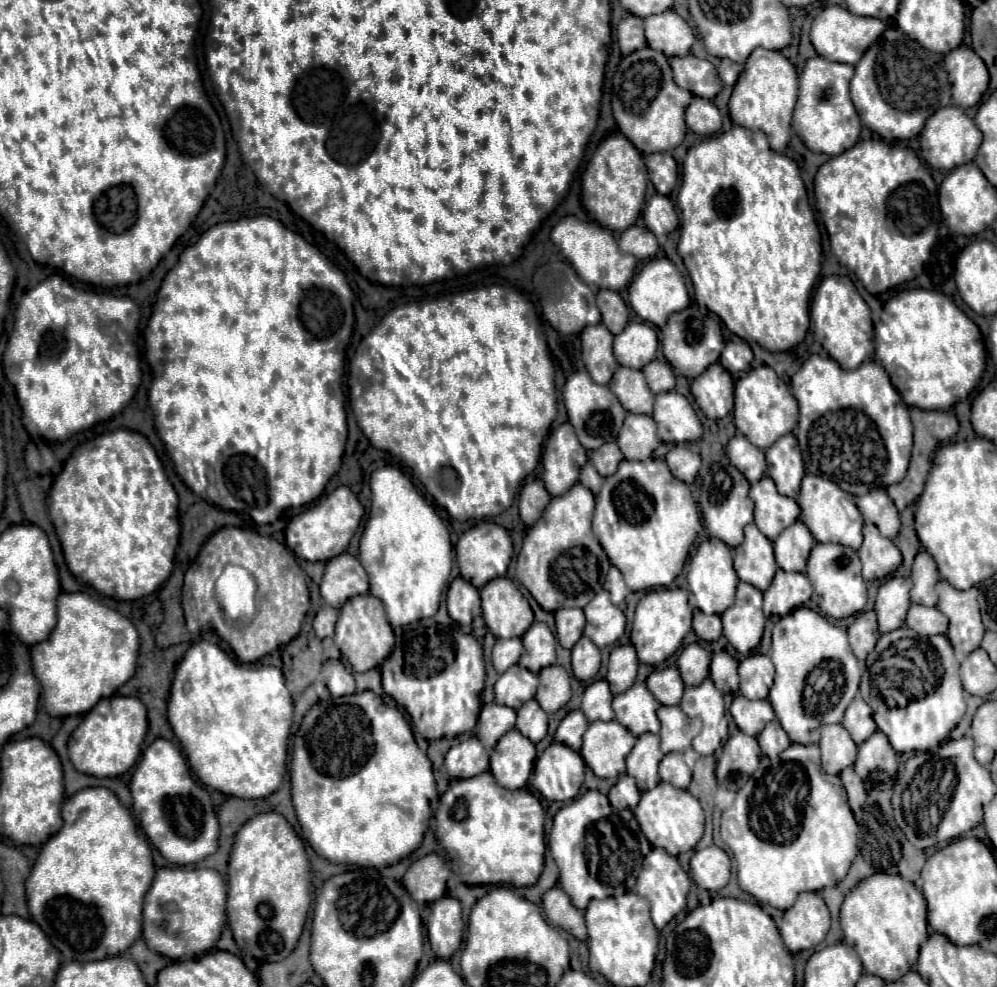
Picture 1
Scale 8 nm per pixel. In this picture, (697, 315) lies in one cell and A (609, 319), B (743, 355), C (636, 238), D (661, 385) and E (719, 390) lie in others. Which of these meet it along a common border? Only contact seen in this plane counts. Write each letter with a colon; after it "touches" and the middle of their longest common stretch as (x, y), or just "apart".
A: apart
B: touches (721, 352)
C: apart
D: touches (669, 365)
E: touches (704, 370)

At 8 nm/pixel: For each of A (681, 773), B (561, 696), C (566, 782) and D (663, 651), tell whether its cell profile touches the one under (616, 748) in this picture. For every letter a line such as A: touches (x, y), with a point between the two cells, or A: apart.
A: apart
B: apart
C: touches (582, 758)
D: apart

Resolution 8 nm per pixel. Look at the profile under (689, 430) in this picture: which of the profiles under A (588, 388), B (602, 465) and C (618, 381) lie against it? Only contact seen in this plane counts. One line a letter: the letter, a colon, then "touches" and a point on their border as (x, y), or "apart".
A: apart
B: apart
C: touches (653, 404)

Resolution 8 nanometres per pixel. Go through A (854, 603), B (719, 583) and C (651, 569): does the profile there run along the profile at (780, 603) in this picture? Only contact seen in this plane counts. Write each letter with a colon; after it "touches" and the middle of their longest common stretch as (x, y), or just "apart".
A: touches (810, 584)
B: apart
C: apart

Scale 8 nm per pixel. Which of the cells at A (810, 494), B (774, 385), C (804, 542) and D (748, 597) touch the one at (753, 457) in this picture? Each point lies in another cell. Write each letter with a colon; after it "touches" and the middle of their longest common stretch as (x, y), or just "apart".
A: apart
B: touches (749, 440)
C: apart
D: apart

